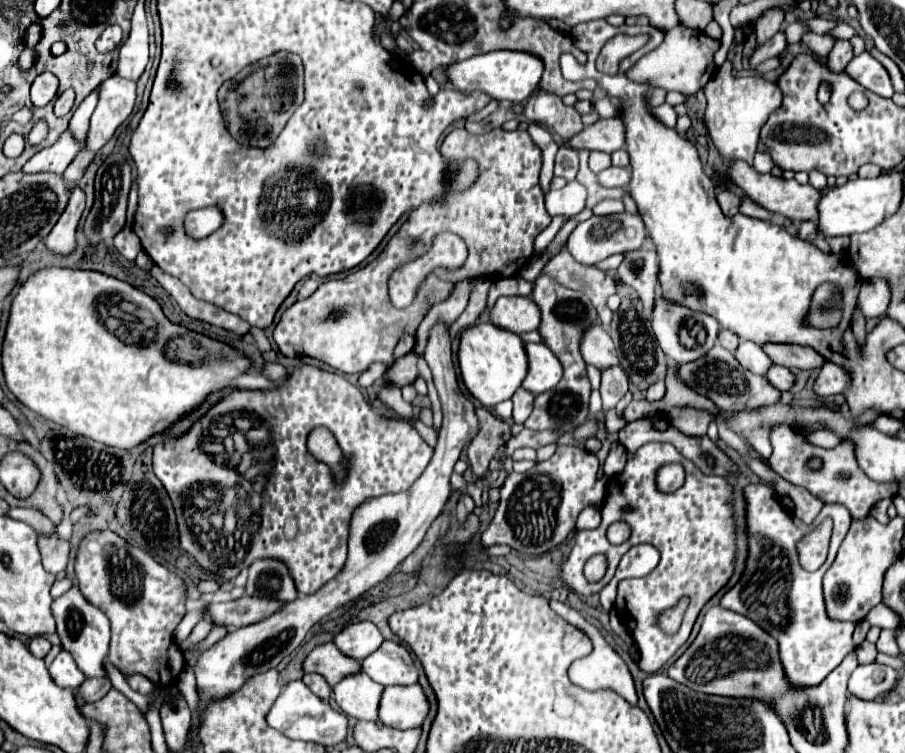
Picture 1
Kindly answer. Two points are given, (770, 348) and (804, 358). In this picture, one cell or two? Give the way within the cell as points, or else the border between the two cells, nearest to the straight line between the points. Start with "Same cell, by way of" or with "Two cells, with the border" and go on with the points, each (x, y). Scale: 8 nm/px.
Same cell, by way of (794, 360)

